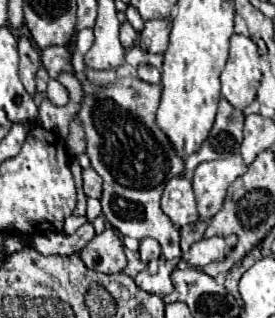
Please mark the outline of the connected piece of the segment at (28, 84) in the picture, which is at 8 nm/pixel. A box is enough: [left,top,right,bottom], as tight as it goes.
[18,37,40,97]

